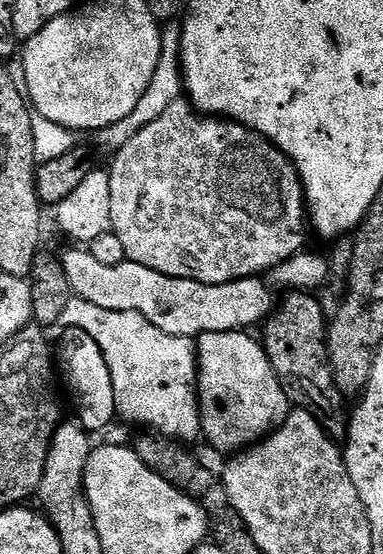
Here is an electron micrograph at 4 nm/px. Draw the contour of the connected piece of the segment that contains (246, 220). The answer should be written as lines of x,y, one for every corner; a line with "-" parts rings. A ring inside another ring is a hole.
181,98
160,115
155,122
150,122
122,150
111,157
112,168
107,169
110,178
110,222
112,233
122,242
125,260
132,260
138,266
150,266
150,270
158,270
158,274
166,274
170,278
186,278
203,284
225,284
231,280
245,280
248,276
259,277
271,273
273,269
285,263
292,256
305,251
304,243
310,236
310,217
304,198
304,187
300,181
298,170
278,146
271,144
265,136
259,136
254,130
236,124
227,118
213,118
197,112
191,100

